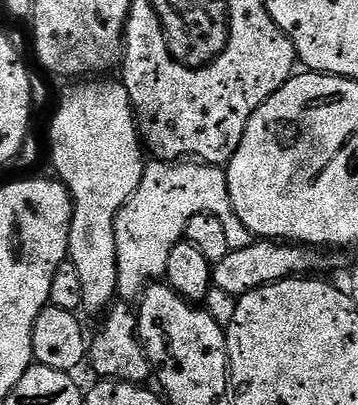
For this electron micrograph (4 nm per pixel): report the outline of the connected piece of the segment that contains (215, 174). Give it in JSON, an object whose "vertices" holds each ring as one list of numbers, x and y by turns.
{"vertices":[[153,159,146,164,145,174,135,195,121,208,115,219,115,247,119,267,117,292,122,302,140,302,150,284,164,278,171,251,184,238,187,223,191,223,191,219,200,213,213,213,222,221,227,230,230,250,253,244,253,232,243,227,239,215,235,215,235,207,231,207,224,168,164,159]]}

